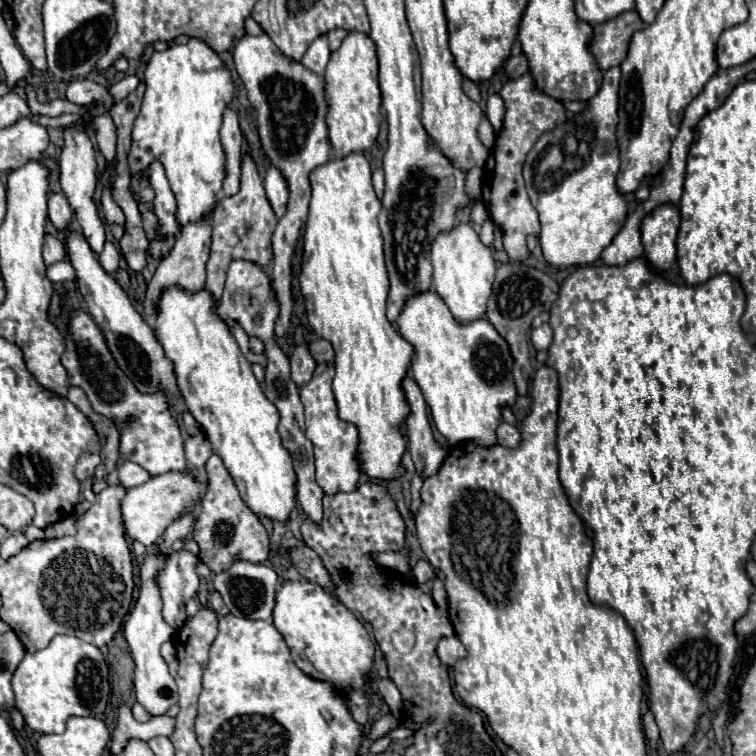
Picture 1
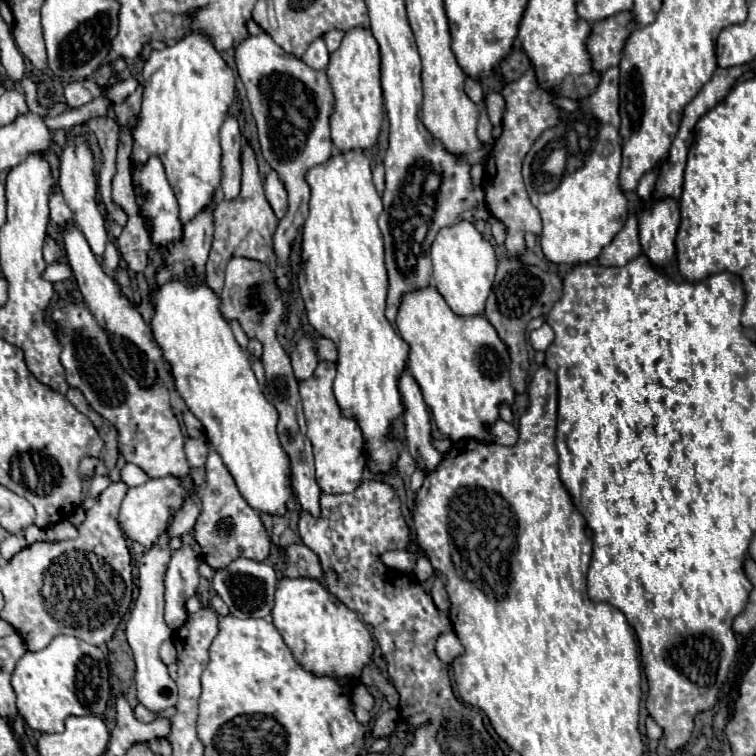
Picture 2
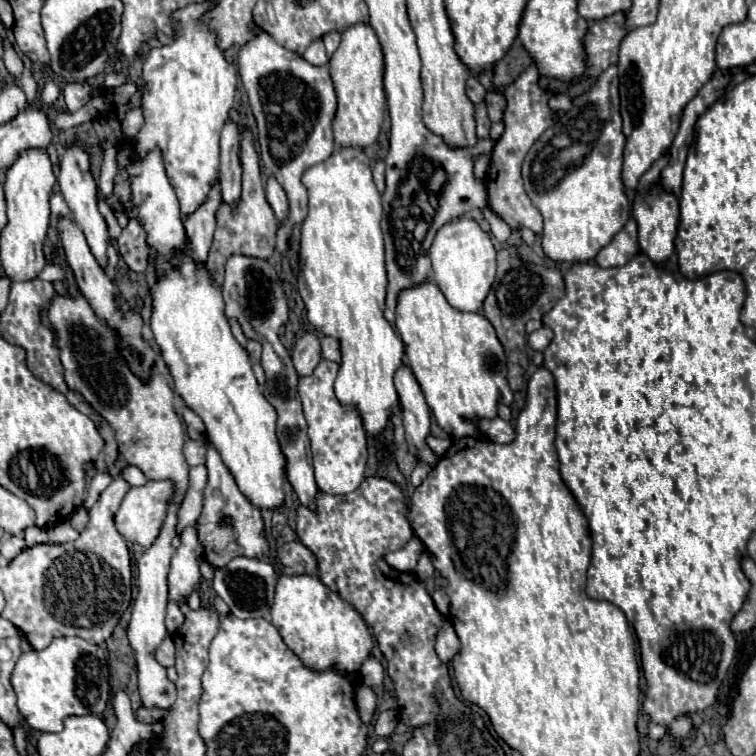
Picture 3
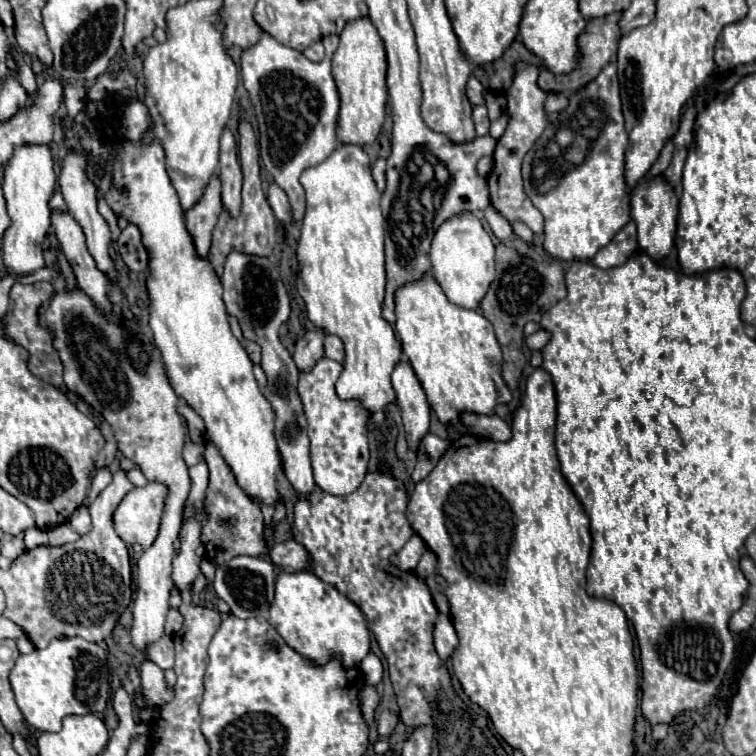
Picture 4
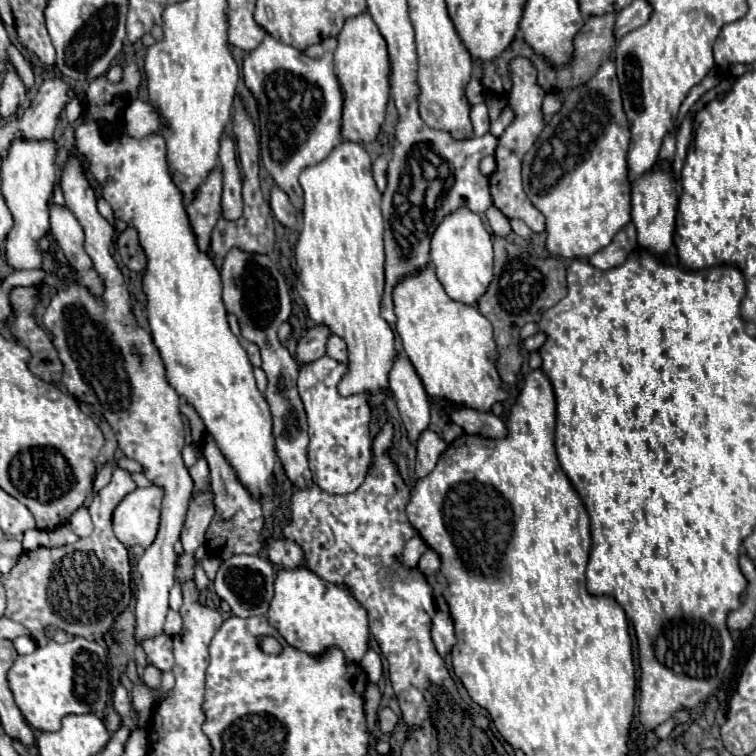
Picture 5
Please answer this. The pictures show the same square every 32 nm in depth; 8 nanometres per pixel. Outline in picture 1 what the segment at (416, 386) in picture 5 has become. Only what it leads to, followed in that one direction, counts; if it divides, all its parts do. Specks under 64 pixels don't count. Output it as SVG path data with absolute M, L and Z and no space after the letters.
M410 374L402 380L402 390L404 390L406 402L410 406L410 414L406 418L408 450L416 464L416 472L420 472L424 478L428 478L438 472L440 464L446 458L446 450L442 450L436 444L436 440L432 438L432 428L428 422L424 396L422 396L416 380Z

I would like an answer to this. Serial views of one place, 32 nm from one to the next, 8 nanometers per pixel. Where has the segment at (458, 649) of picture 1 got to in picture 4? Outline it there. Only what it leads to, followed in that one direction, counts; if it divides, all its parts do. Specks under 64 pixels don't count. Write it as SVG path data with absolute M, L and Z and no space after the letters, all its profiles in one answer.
M438 614L438 620L434 624L434 646L442 660L446 660L458 646L458 636L448 614Z

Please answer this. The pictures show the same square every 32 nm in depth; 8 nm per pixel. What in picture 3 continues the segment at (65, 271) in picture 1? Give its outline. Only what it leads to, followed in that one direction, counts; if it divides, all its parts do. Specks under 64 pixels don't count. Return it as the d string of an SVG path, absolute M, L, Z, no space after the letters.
M48 264L36 278L40 280L48 280L48 282L54 282L54 280L62 280L64 278L64 270L62 266L56 266L56 264Z

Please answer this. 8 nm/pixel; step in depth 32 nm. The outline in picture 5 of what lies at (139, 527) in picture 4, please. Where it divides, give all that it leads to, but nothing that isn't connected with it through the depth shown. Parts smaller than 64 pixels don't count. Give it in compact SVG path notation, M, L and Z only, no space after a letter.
M154 484L150 488L136 488L134 492L126 494L114 510L114 536L124 546L140 544L148 548L158 532L160 502L162 490Z

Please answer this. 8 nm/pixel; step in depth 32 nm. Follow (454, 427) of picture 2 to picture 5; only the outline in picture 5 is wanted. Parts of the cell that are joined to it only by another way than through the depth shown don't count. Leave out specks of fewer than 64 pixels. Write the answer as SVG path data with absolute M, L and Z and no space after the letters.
M428 264L414 276L404 276L394 286L392 298L394 298L394 312L398 316L396 330L402 338L404 354L412 360L416 372L422 378L426 392L432 398L448 398L458 406L468 406L468 408L476 408L482 412L488 412L494 402L506 400L508 394L502 390L502 382L496 372L498 356L496 356L496 344L492 338L492 324L488 322L488 318L484 318L478 312L478 308L452 300L444 292L444 286L440 284L432 264Z

